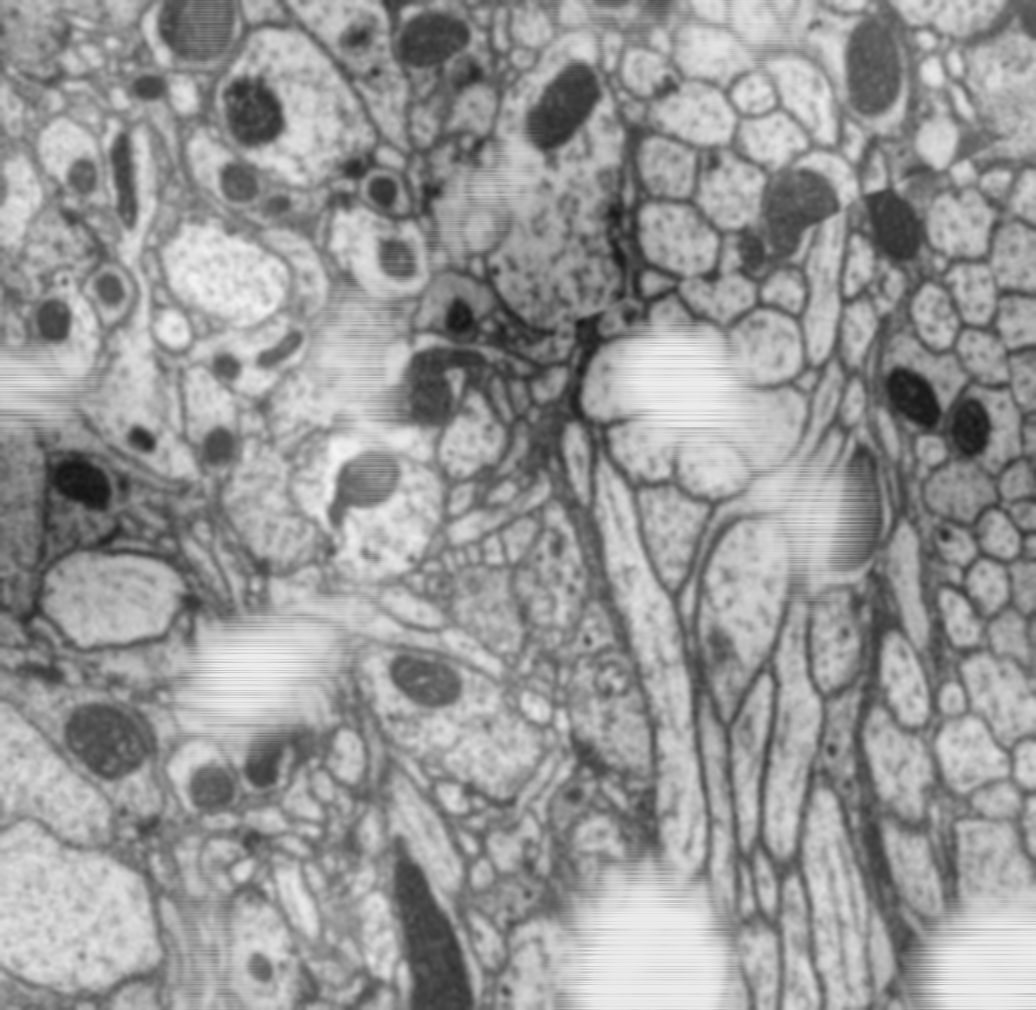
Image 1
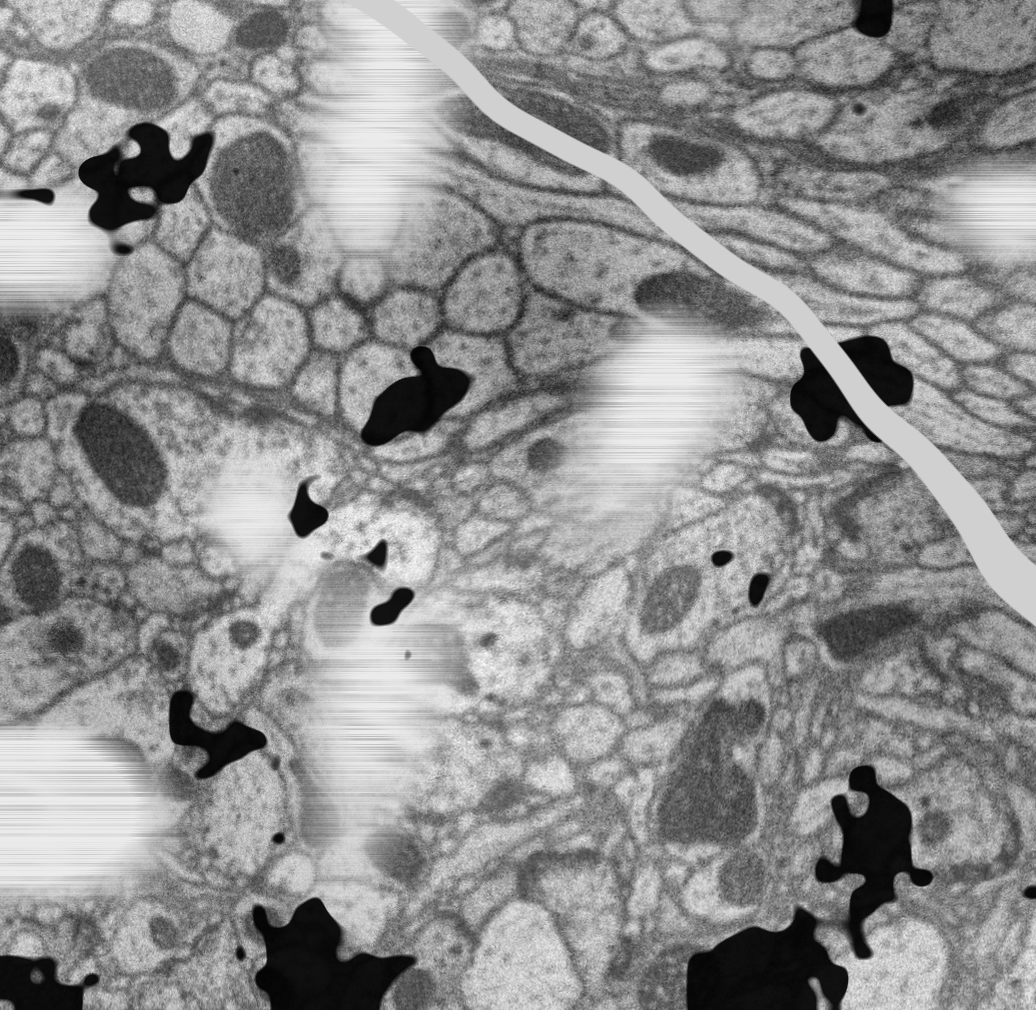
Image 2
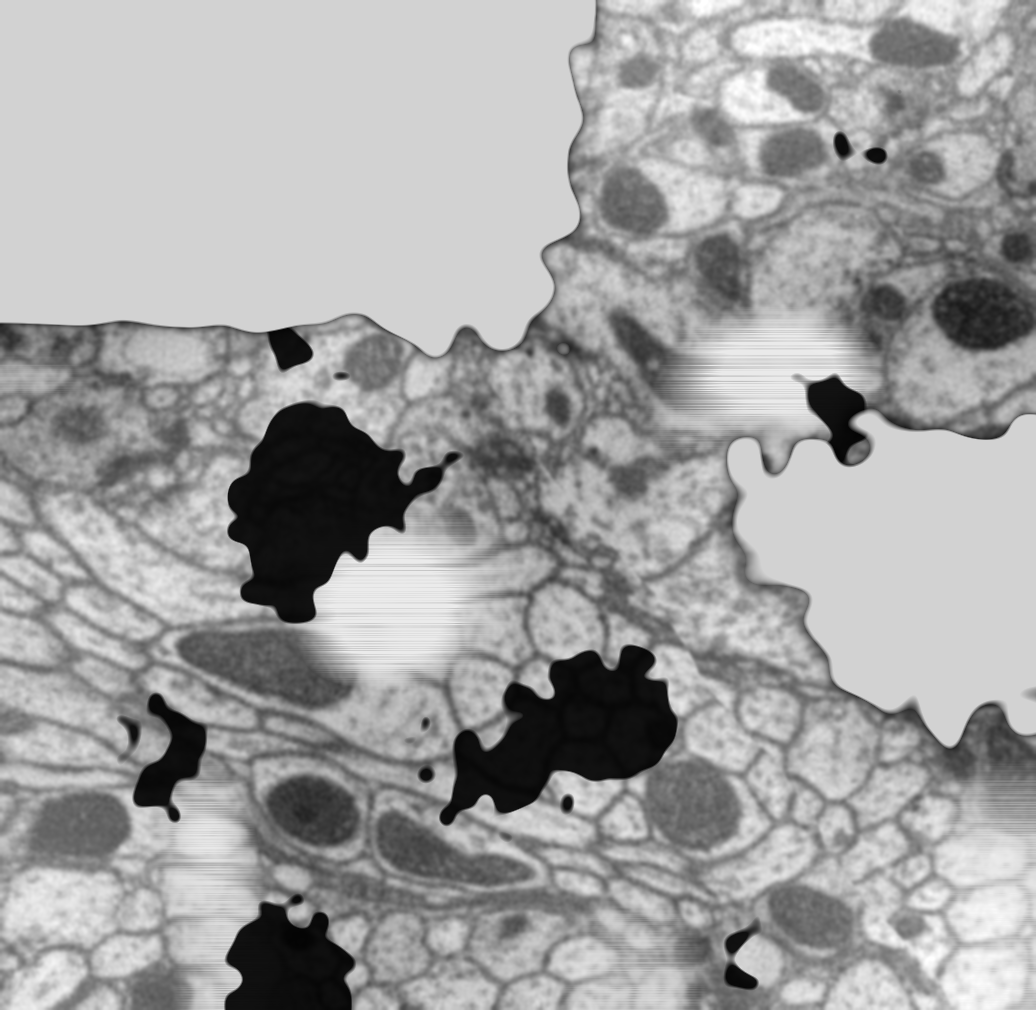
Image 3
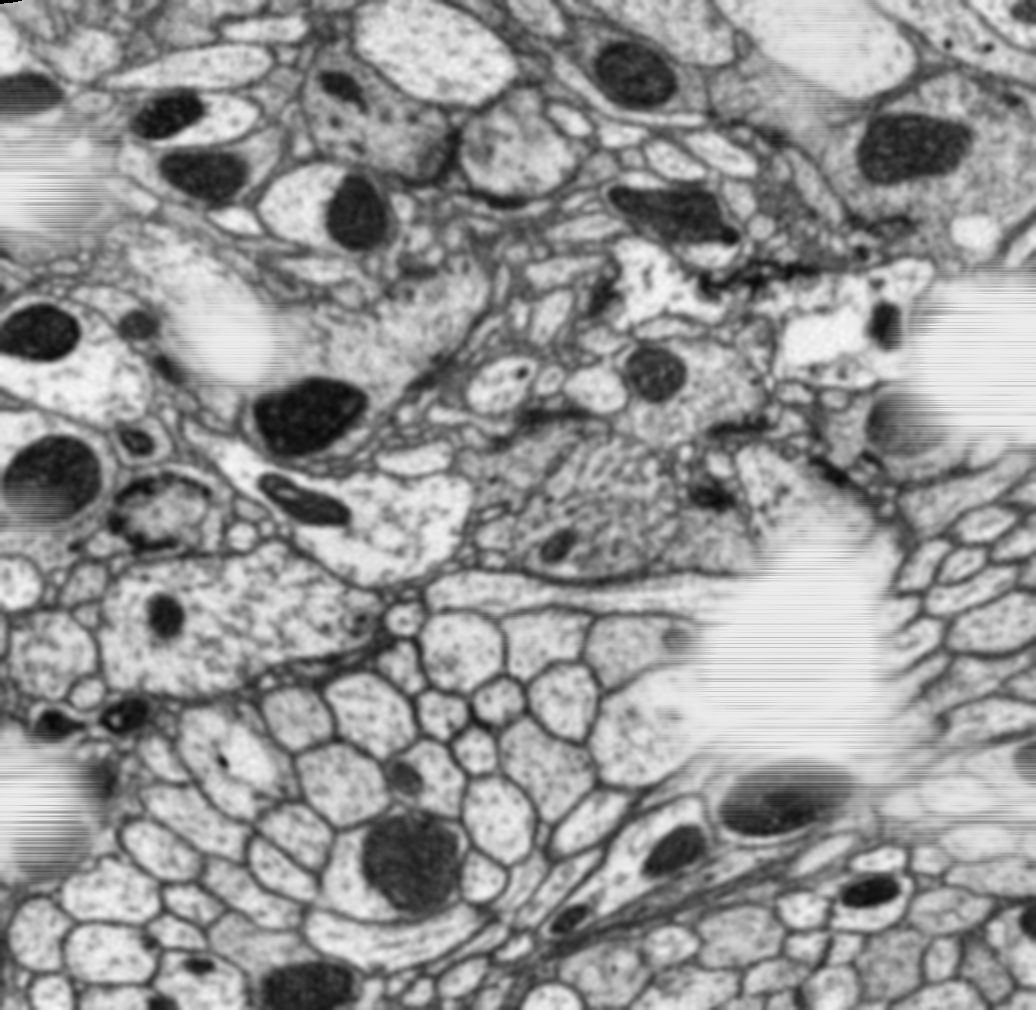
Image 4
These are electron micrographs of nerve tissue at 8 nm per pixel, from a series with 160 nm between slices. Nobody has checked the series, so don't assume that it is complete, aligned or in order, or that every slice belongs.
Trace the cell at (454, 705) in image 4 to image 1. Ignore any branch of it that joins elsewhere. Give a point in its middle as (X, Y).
(670, 320)

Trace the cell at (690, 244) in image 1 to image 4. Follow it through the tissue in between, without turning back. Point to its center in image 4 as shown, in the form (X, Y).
(372, 713)

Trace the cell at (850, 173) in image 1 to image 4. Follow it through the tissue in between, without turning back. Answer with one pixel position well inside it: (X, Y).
(414, 865)

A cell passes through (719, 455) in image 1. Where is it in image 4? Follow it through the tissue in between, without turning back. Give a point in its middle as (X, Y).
(565, 703)

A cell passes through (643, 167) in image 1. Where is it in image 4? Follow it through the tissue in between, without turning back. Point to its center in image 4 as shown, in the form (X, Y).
(295, 716)

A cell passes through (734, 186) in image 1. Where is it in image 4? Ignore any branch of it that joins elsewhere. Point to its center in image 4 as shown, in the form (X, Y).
(345, 783)

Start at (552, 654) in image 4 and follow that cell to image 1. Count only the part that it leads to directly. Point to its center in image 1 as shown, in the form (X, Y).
(644, 447)

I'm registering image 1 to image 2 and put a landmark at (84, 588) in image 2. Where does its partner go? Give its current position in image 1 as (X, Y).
(435, 88)

